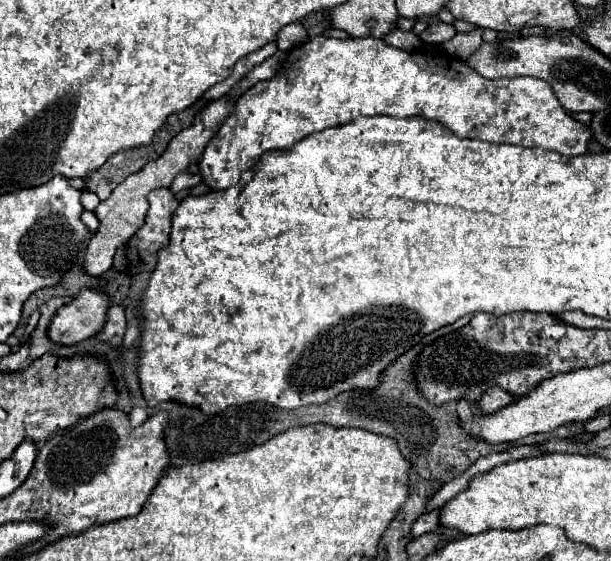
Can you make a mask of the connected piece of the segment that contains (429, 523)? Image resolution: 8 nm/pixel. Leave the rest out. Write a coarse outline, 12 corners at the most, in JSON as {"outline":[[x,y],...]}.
{"outline":[[439,509],[421,515],[411,527],[411,539],[439,527]]}

